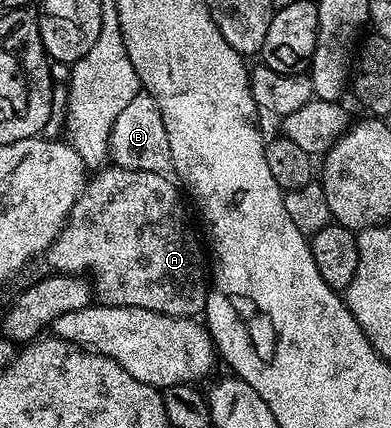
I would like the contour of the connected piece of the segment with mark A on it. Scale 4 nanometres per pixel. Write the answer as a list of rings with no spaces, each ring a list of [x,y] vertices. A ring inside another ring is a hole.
[[[105,167],[88,178],[85,189],[77,196],[77,202],[71,207],[69,218],[65,220],[65,226],[59,231],[59,235],[52,241],[43,254],[43,261],[55,273],[75,273],[84,275],[91,282],[92,292],[96,300],[102,305],[111,307],[143,307],[147,311],[159,311],[163,315],[172,317],[196,318],[205,308],[205,294],[207,292],[207,265],[201,262],[201,245],[185,218],[185,209],[181,206],[181,197],[177,194],[178,186],[168,181],[165,173],[155,171],[131,171],[116,167]]]

